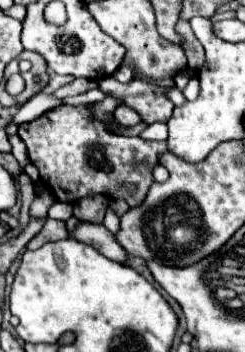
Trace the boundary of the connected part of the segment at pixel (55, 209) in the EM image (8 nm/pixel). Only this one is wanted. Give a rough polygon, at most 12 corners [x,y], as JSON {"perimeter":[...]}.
{"perimeter":[[56,201],[48,217],[67,221],[73,216],[73,204]]}

